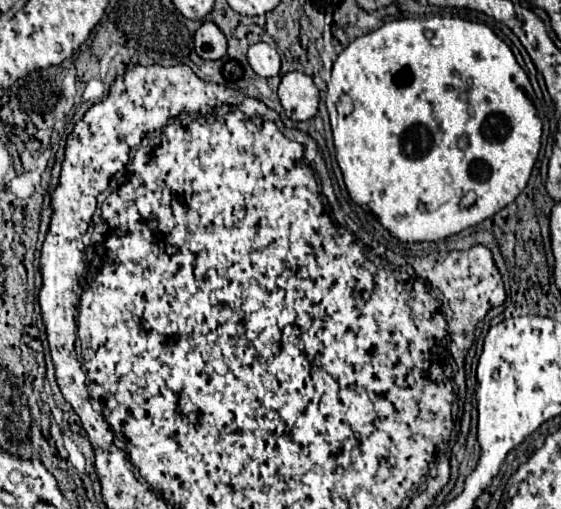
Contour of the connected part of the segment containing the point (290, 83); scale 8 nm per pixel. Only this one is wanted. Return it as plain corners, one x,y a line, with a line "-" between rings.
289,72
281,78
279,100
291,120
309,120
317,114
319,90
311,76
303,72

